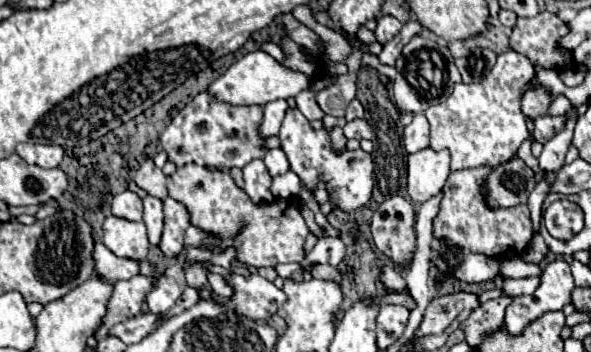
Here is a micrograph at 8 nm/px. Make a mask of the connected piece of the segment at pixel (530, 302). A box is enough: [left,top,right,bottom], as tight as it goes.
[506,259,574,335]

